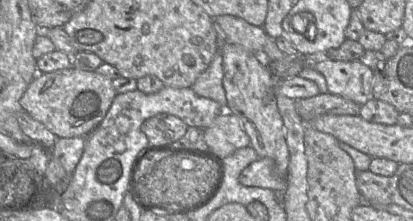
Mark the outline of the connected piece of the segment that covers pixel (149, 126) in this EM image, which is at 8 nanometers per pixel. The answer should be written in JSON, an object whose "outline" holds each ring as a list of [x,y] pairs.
{"outline":[[[171,114],[155,115],[141,125],[150,145],[171,145],[181,139],[189,126]]]}

